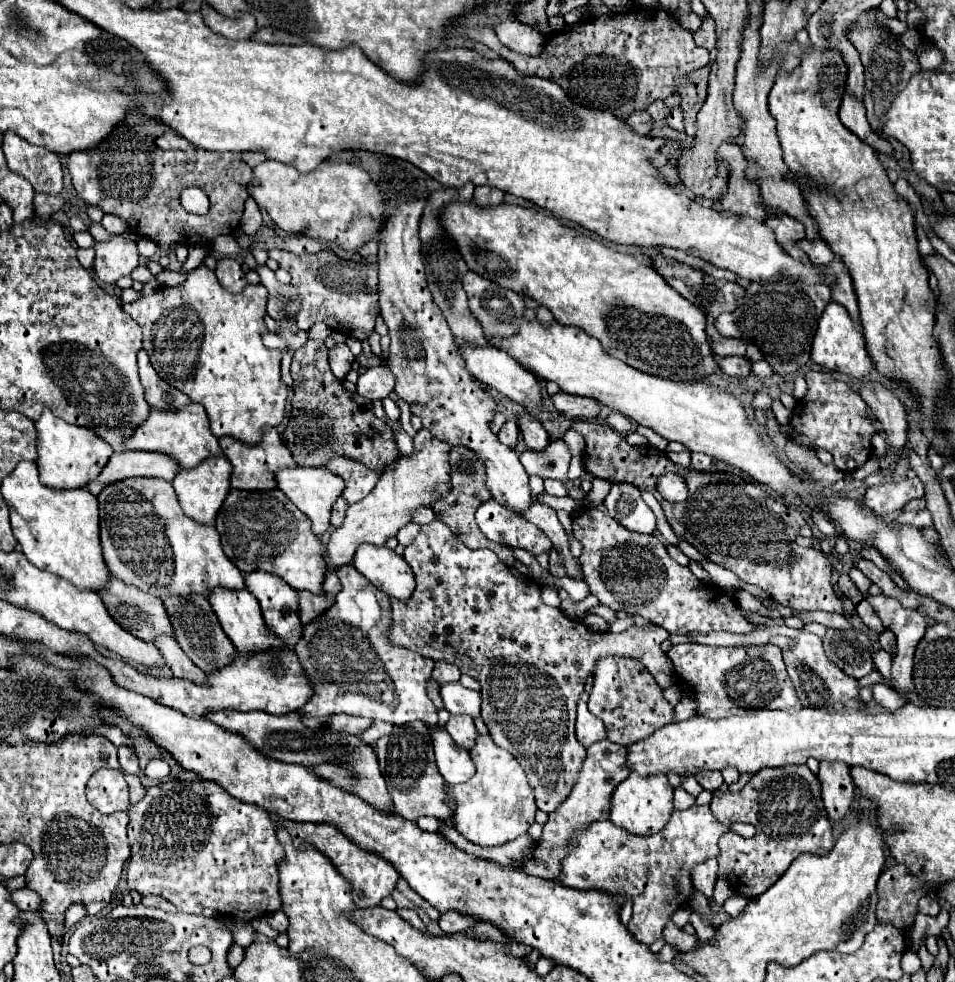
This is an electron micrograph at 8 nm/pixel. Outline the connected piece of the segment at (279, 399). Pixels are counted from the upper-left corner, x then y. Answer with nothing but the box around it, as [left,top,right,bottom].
[121,264,287,444]

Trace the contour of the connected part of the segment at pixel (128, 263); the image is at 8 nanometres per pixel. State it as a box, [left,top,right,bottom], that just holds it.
[95,236,139,284]

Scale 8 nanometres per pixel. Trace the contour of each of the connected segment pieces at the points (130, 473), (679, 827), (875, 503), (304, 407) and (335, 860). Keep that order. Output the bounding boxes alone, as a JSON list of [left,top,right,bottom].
[[87,450,179,496],[561,806,729,944],[863,478,925,514],[281,340,399,470],[277,818,399,908]]

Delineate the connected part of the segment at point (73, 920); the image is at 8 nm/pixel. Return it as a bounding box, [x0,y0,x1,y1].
[65,904,85,932]

